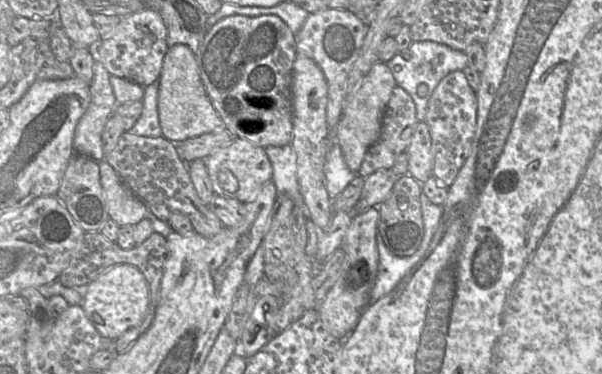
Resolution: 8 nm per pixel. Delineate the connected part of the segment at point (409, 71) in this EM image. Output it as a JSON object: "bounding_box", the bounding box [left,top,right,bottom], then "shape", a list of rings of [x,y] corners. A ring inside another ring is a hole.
{"bounding_box":[386,41,468,121],"shape":[[[412,41],[408,49],[411,52],[411,59],[409,61],[404,60],[401,53],[398,52],[386,64],[397,86],[403,88],[413,99],[417,120],[424,121],[428,101],[440,80],[452,71],[462,71],[468,66],[468,59],[465,52],[433,41]],[[420,84],[426,84],[428,87],[428,93],[424,97],[420,97],[417,93],[417,88]]]}

